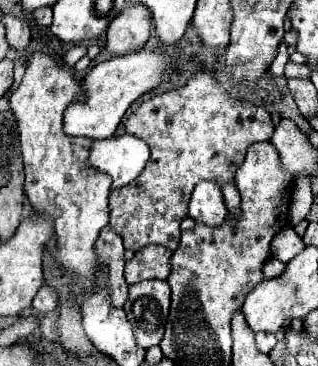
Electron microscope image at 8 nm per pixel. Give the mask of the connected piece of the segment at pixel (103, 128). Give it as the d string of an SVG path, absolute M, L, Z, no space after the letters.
M142 48L138 52L116 56L96 64L82 80L84 90L88 90L88 100L82 104L68 106L64 114L64 132L70 136L86 136L92 140L112 138L130 104L136 102L146 92L158 88L164 80L164 74L168 74L172 66L174 66L174 58L158 48L152 50Z

